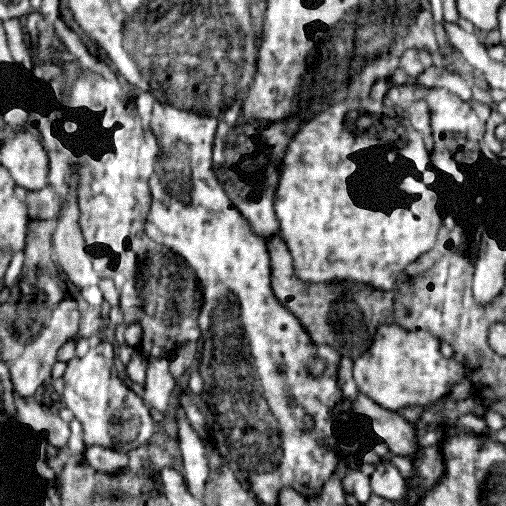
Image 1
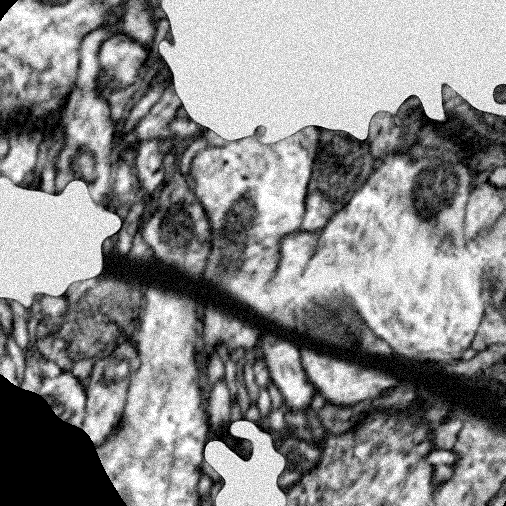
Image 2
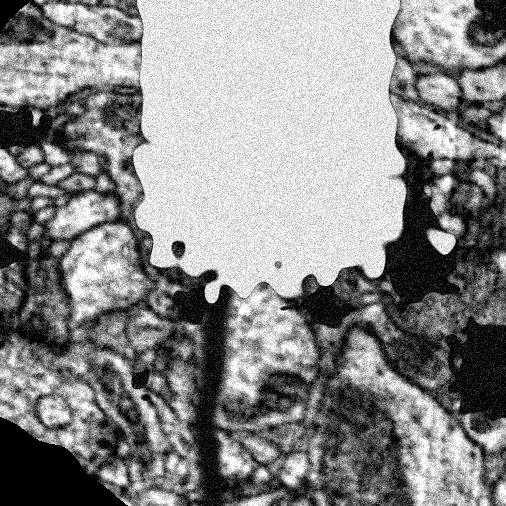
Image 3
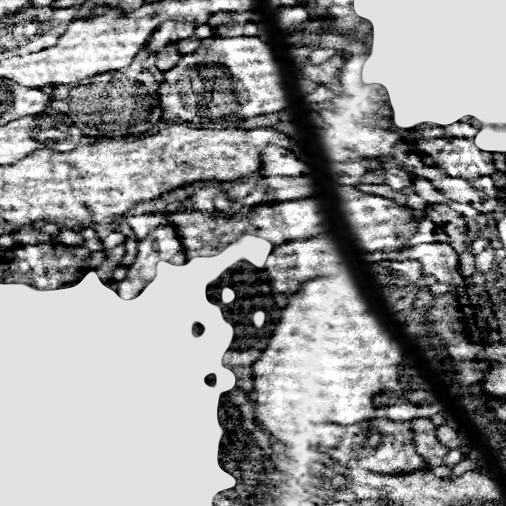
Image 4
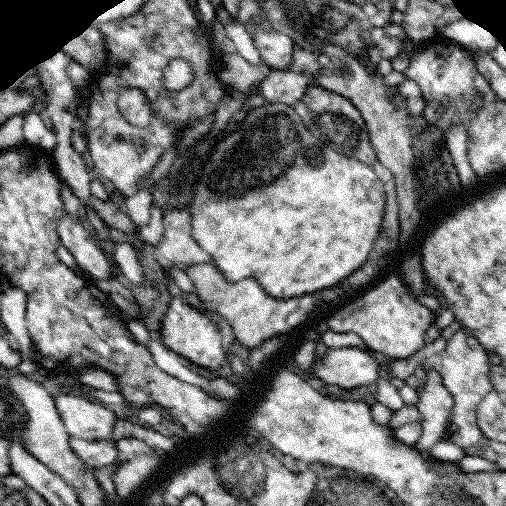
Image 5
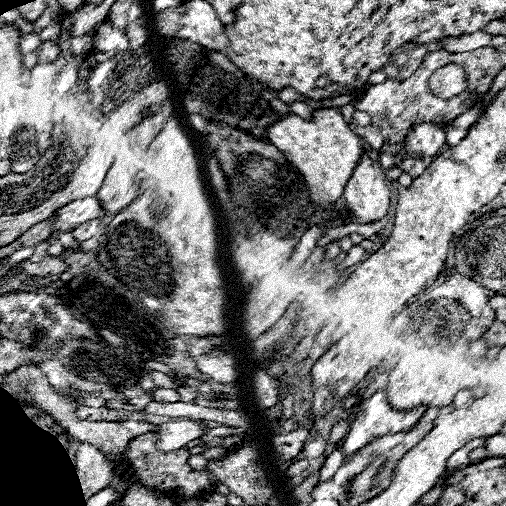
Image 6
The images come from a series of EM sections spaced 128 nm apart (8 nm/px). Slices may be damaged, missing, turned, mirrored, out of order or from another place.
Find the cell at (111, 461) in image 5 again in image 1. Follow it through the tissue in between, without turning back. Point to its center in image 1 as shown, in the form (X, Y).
(26, 160)

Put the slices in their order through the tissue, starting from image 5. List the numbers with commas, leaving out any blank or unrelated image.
5, 6, 4, 2, 3, 1

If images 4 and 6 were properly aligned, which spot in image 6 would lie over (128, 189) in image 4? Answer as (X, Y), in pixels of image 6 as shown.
(427, 208)

